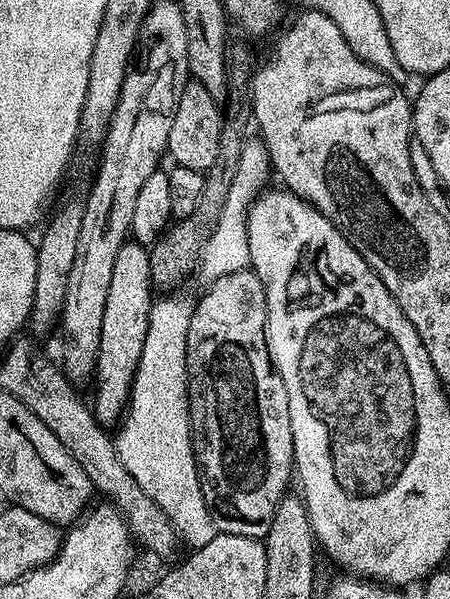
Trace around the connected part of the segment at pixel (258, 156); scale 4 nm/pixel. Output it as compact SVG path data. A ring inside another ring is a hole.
M247 138L238 159L237 174L233 177L229 189L229 198L225 198L225 206L221 206L221 218L217 218L215 229L209 234L203 251L199 253L198 267L203 268L207 278L224 276L250 269L249 240L247 238L247 211L259 193L268 187L267 179L272 179L273 169L267 148L258 138Z

